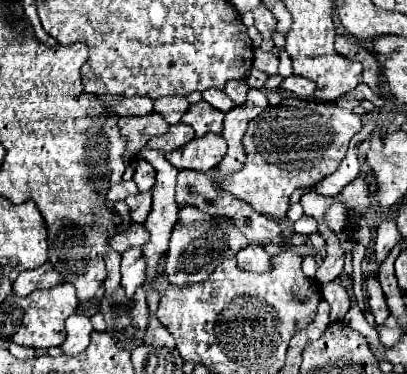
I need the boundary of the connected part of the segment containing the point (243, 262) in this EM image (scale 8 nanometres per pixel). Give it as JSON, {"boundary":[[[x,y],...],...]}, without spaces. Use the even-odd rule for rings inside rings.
{"boundary":[[[249,244],[241,248],[235,256],[237,264],[241,270],[251,270],[251,272],[265,272],[269,270],[269,254],[255,244]]]}

